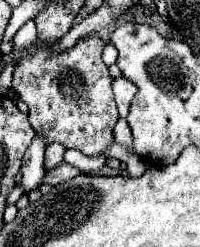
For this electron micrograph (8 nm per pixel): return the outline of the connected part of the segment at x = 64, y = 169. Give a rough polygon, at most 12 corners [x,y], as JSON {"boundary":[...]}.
{"boundary":[[62,162],[46,172],[44,184],[56,186],[72,180],[80,170]]}

